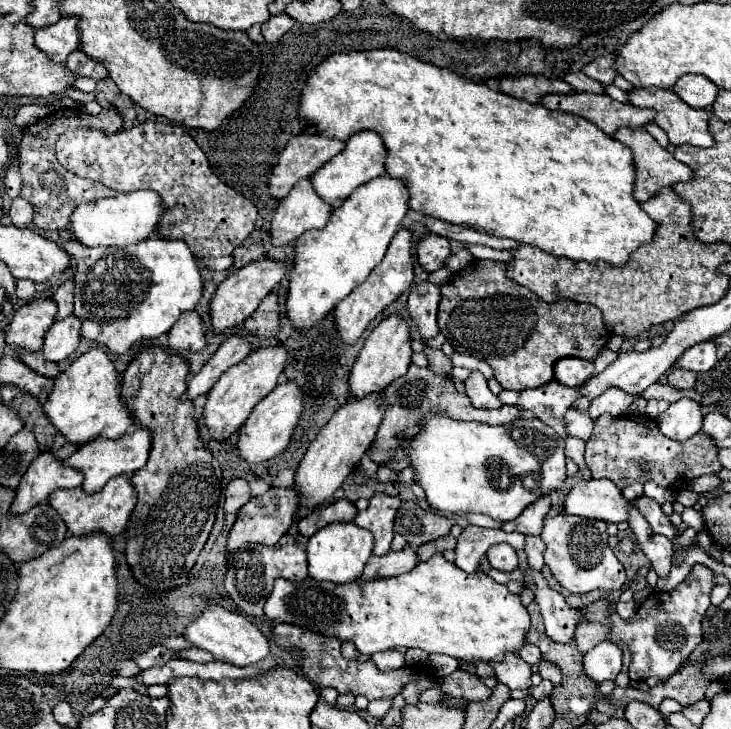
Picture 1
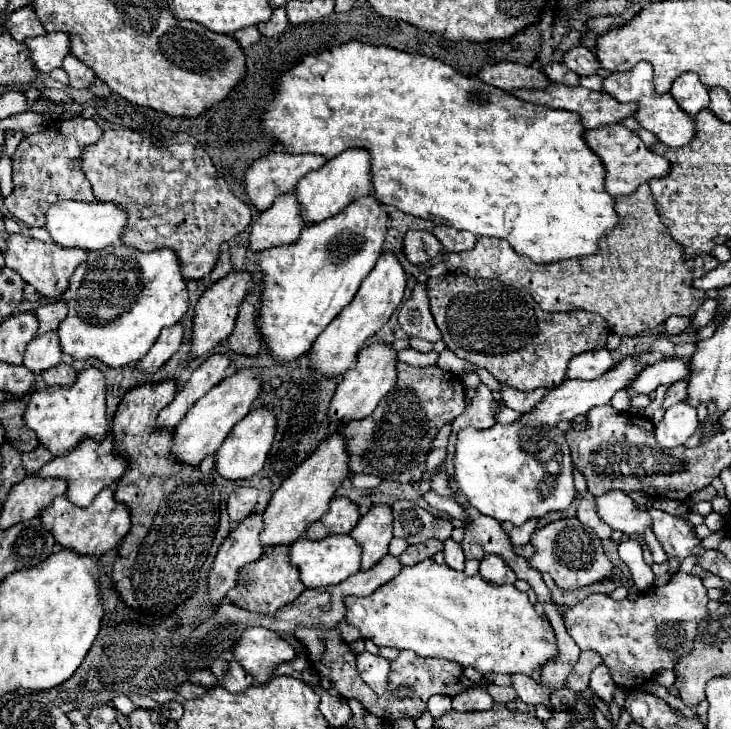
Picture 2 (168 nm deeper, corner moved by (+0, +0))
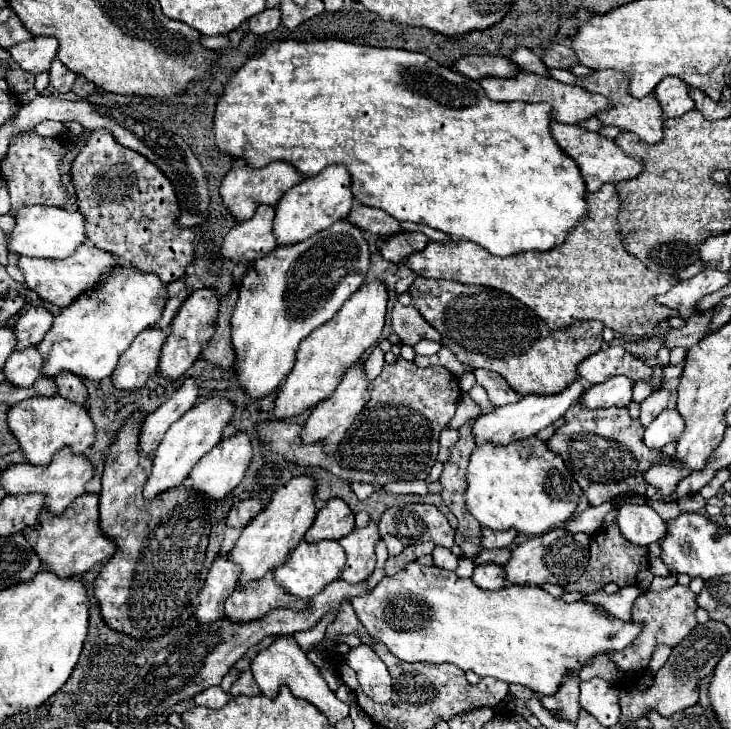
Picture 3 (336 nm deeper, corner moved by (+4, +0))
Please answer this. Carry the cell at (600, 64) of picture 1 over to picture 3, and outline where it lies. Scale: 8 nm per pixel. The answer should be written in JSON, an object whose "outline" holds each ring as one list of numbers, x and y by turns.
{"outline":[[552,44,552,46,548,46,544,50,542,62,548,68,564,68,564,70,570,70,574,64,578,64,578,58,576,58,576,54,574,54,574,50,570,46]]}

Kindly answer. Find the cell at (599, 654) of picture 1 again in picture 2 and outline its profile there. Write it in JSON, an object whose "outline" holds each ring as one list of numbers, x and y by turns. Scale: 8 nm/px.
{"outline":[[604,664,596,666,596,670,590,676,590,690,592,690,592,694,596,698,604,700,606,704,610,704,612,702,612,696,614,696,614,688,616,686,614,686,610,674,608,674,608,668]]}

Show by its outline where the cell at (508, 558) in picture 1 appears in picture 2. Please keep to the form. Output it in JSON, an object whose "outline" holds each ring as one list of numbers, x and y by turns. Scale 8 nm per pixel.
{"outline":[[490,554,488,558,484,558,480,562,480,576,492,586,516,582,516,574,506,566,506,562,502,558,496,558,494,554]]}

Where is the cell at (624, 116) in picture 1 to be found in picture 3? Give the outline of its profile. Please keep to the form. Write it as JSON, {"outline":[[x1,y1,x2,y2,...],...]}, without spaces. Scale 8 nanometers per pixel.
{"outline":[[520,72,520,76,516,78,482,78,480,84,486,90,486,96,496,102,512,102,512,100,548,102,552,106,552,118,564,124,578,124,604,110,610,110,610,102,600,94,592,94,592,92,582,90,580,86,562,84,562,82,556,82,554,78,544,78,538,74,530,74,530,72]]}

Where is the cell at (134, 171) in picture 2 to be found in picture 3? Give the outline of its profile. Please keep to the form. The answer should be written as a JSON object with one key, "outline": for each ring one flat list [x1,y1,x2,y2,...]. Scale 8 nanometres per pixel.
{"outline":[[96,130,88,138,82,152,74,158,72,164,72,182,78,194,78,210,86,216,86,232,88,240,94,242,94,246,118,256,124,264,132,264,140,270,156,272,162,282,174,282,186,276,186,268,194,262,194,242,200,232,200,228,180,228,178,216,180,216,180,204,176,198,176,190,172,186,172,180,164,176,164,172,154,166,148,158,136,154,134,150,128,150,108,134,108,130]]}

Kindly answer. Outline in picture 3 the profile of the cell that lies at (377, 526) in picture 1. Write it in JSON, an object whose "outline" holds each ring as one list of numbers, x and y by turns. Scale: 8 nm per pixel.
{"outline":[[374,520,368,522,364,528,354,528,348,536,338,540,340,546,346,550,348,562,344,572,340,574,342,580,348,584,358,584,366,580,376,568,376,554,374,548,380,542,380,530]]}

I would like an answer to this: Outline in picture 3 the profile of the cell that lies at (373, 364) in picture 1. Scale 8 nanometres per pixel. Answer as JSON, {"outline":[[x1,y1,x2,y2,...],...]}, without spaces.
{"outline":[[358,362,358,364,354,364,352,368,348,368,348,372,344,374,342,382,340,382,338,388,334,390,334,394,332,394,330,398,326,398,324,402,320,402,320,404,312,410,308,422,306,422,304,428,302,428,300,438,302,438,304,442,322,442,322,444,324,444,324,452,328,452,328,454,336,452,336,446,338,446,340,440,344,438,346,430,352,426,354,418,360,414,360,410,362,410,362,408,366,406,366,402,370,400,370,392,372,392,372,390,370,390,370,380,366,378,364,366]]}

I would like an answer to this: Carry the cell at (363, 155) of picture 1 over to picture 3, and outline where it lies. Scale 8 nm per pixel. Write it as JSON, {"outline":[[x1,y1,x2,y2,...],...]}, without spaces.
{"outline":[[332,164,324,168,320,174,302,180,300,184,292,186,292,190,288,190,276,204,274,234,278,244,286,246,286,244,306,240,312,234,334,224,336,220,346,218,348,210,352,208,352,200,354,200,352,178,348,176,348,168,344,164]]}

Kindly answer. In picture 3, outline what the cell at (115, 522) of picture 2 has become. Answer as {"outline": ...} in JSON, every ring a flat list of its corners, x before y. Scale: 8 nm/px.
{"outline":[[84,494,76,498,64,514,52,514,48,510,42,510,38,520,38,536,34,550,40,556,46,570,56,572,60,578,68,576,80,576,88,572,98,562,108,562,114,556,116,542,108,538,100,530,100,514,98,514,98,494]]}

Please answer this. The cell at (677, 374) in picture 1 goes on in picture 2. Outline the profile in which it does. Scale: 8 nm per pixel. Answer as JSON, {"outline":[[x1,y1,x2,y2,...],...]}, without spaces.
{"outline":[[680,380,680,382,674,382,666,394,664,394,664,402,662,402,662,408,670,408,678,402,686,400,686,380]]}

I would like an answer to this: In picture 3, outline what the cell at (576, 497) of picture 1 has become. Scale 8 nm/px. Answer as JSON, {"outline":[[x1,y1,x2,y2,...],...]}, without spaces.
{"outline":[[620,504,616,524,622,536,638,546,660,542,666,532,666,522,648,504]]}

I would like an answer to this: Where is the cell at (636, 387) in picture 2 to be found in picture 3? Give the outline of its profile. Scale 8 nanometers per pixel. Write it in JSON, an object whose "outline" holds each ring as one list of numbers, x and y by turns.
{"outline":[[616,376,616,378,610,378,608,382,604,382,600,386,588,388,580,402,588,408,628,406,632,402,632,388,634,388,634,384,628,382,628,378]]}

